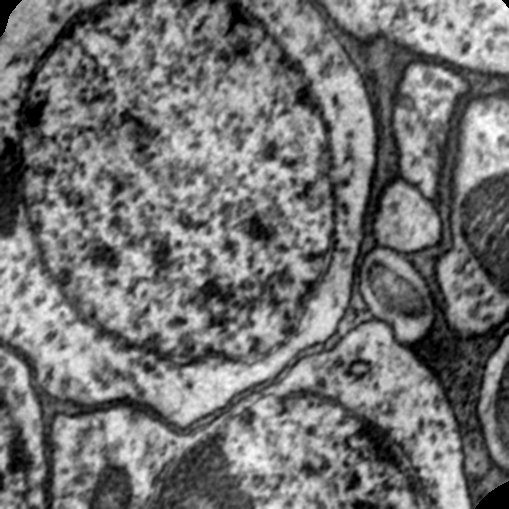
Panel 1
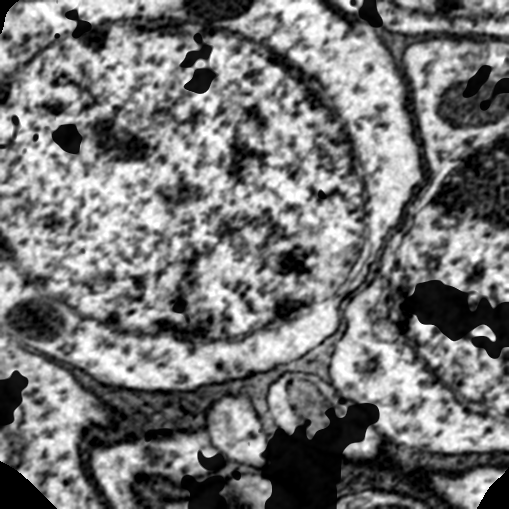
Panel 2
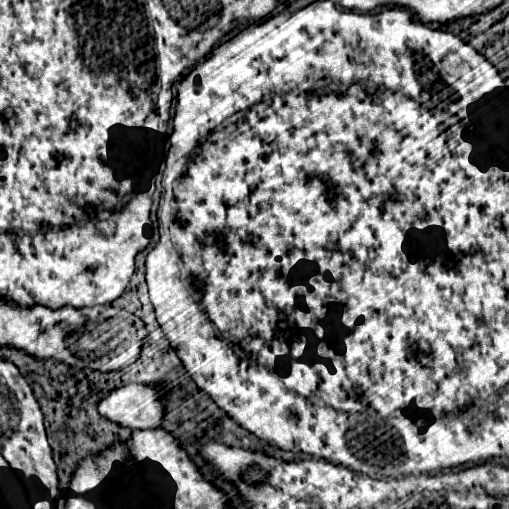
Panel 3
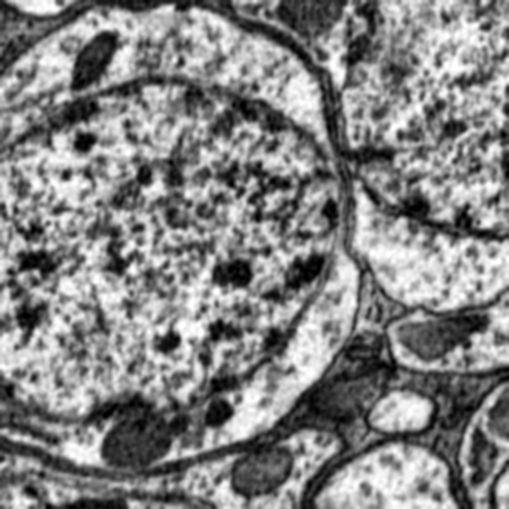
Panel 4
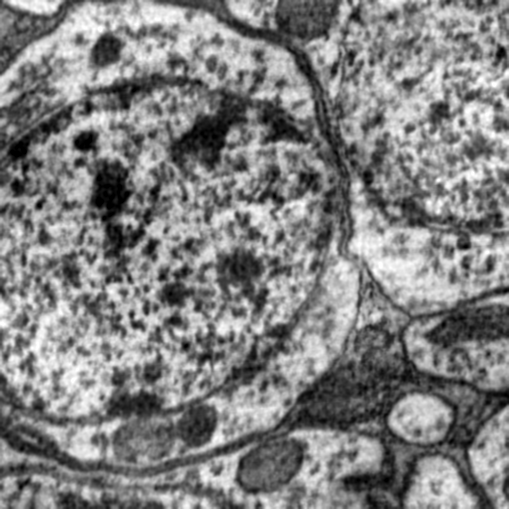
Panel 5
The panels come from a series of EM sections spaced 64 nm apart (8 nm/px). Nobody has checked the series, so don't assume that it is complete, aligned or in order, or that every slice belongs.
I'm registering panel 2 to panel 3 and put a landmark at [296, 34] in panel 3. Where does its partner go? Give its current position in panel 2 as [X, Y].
[364, 59]

